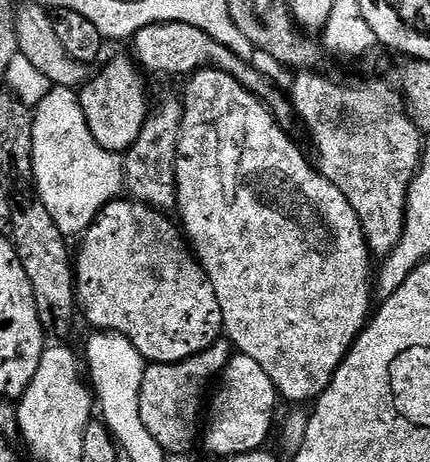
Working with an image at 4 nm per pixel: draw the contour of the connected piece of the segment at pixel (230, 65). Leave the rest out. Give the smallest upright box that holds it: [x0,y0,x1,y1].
[132,23,295,129]

